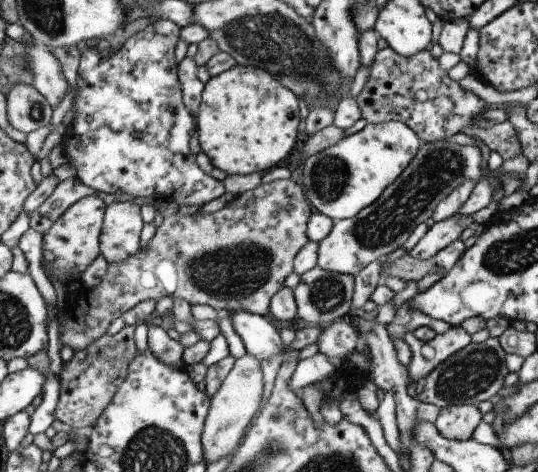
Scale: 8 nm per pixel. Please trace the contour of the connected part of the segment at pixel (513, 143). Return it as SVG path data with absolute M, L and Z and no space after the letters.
M510 121L487 128L464 127L458 133L480 140L489 151L494 151L503 161L521 154L516 131Z

